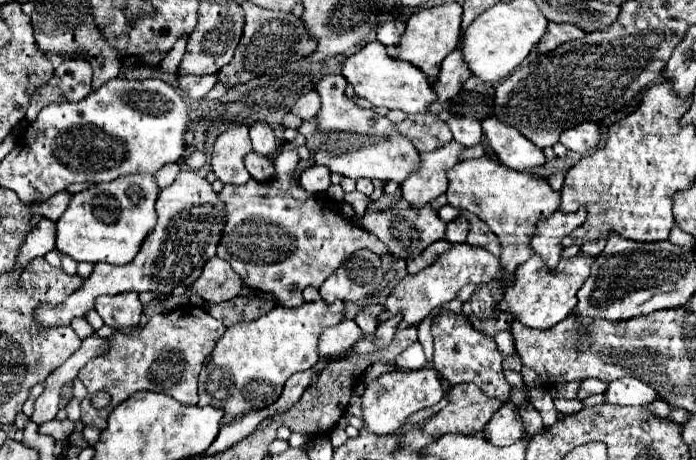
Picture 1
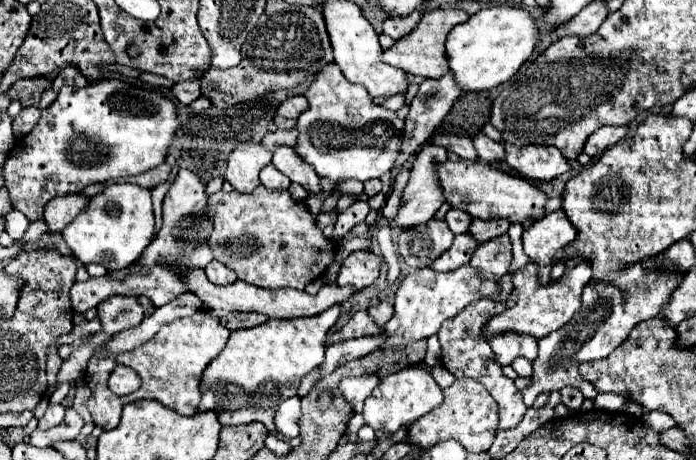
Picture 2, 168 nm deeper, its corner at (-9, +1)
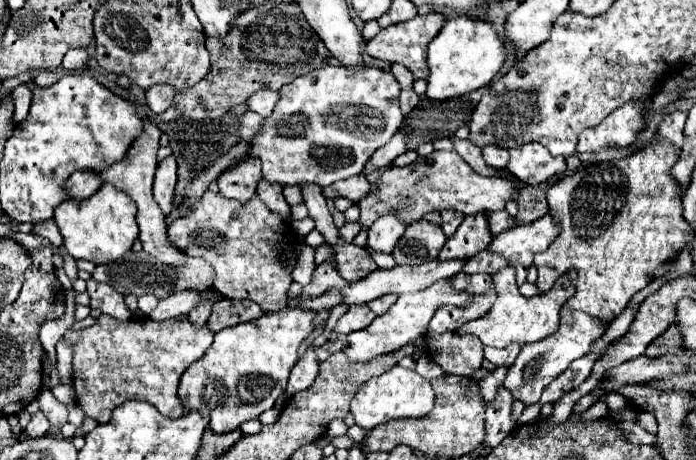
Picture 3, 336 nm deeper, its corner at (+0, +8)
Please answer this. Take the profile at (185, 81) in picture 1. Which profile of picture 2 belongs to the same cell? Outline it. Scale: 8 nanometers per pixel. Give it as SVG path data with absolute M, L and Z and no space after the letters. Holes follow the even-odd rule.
M187 80L187 82L177 82L173 86L173 94L181 104L191 104L201 96L201 82L199 80Z

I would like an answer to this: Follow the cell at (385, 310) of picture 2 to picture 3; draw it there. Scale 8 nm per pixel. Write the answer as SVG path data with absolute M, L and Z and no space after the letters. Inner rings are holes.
M382 295L382 297L374 299L374 301L370 301L368 307L370 307L376 315L384 315L384 313L394 305L396 299L398 299L398 295Z

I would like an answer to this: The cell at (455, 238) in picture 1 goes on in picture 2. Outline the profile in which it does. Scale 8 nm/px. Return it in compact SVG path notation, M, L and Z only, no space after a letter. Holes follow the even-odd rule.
M473 220L469 226L469 234L475 236L477 242L485 242L489 238L495 238L503 232L507 232L509 222L507 220Z

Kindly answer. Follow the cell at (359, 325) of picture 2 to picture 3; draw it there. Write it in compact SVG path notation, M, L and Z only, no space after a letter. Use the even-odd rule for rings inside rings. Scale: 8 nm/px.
M354 305L350 307L336 323L334 327L334 333L336 335L348 335L352 331L360 331L364 329L366 325L370 325L370 321L374 319L376 315L366 307L366 305Z

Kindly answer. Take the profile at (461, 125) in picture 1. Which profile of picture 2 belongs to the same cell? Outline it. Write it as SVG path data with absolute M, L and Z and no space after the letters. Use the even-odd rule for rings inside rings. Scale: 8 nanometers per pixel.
M475 134L473 136L473 146L477 148L477 154L479 154L479 160L481 162L491 162L491 160L503 160L505 158L505 150L499 142L487 138L485 134Z

